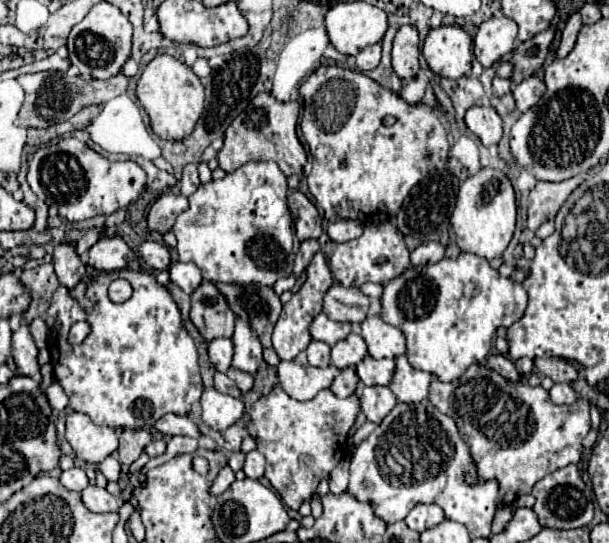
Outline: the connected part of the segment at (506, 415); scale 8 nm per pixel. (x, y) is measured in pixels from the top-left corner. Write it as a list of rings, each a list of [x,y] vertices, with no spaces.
[[[474,364],[470,370],[466,370],[458,380],[454,382],[442,382],[436,376],[430,384],[428,400],[434,408],[444,412],[446,416],[454,418],[458,424],[460,434],[470,444],[470,454],[478,468],[480,480],[496,478],[500,486],[500,502],[502,504],[514,504],[514,500],[522,494],[530,494],[532,486],[544,478],[546,474],[576,464],[582,456],[582,440],[586,438],[590,430],[590,414],[588,414],[588,400],[576,400],[570,406],[556,406],[552,404],[548,390],[542,386],[528,386],[526,382],[512,384],[506,378],[502,378],[498,372],[490,370],[484,364]]]

